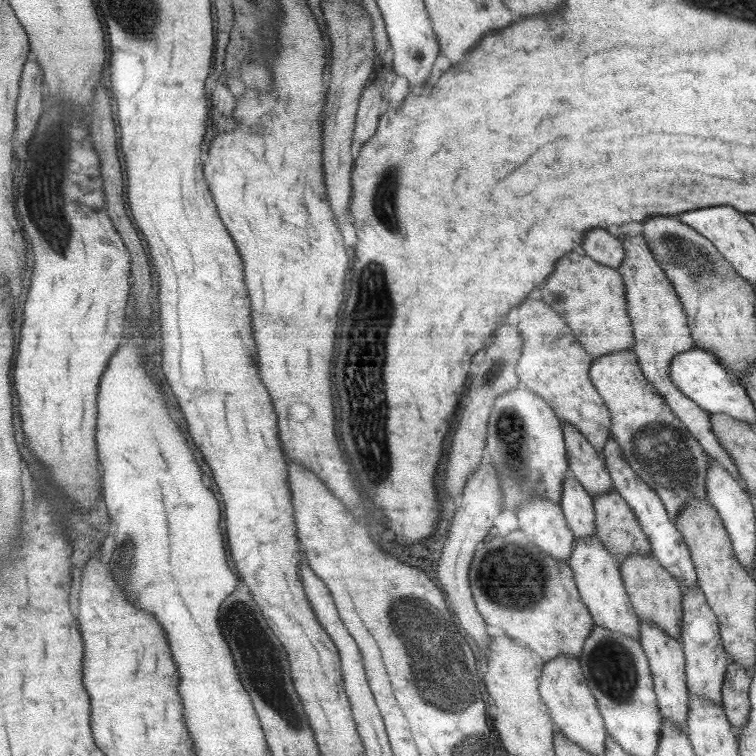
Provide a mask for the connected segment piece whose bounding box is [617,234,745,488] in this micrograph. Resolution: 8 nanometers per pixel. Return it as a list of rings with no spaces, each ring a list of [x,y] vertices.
[[[642,234],[627,235],[622,238],[622,244],[624,245],[624,260],[617,269],[625,284],[627,309],[634,331],[633,351],[638,356],[643,376],[664,398],[671,412],[685,424],[692,436],[698,440],[706,454],[712,456],[714,460],[718,460],[718,464],[722,464],[745,488],[744,479],[740,478],[736,463],[720,445],[714,431],[712,431],[711,414],[700,409],[696,402],[684,396],[669,379],[668,372],[670,372],[670,364],[672,364],[674,356],[695,347],[687,323],[686,311],[678,298],[676,289],[670,283],[664,269],[660,267],[660,263],[654,258],[654,253],[650,250]]]

